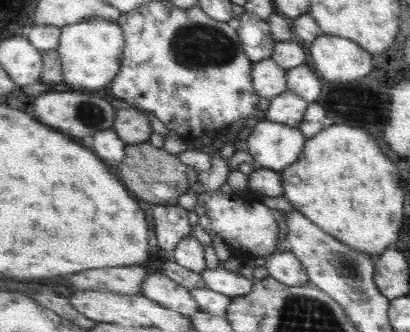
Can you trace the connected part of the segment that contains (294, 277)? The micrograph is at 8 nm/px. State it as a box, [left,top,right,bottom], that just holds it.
[265,250,309,286]

